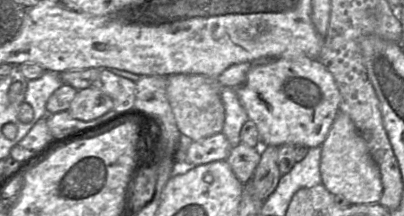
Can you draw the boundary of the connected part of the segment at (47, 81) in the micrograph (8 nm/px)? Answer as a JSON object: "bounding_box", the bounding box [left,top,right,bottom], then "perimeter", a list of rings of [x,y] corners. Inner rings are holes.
{"bounding_box":[25,71,64,121],"perimeter":[[[45,71],[41,77],[28,80],[25,102],[30,102],[33,107],[33,120],[38,121],[48,115],[46,104],[49,97],[64,84],[60,73]]]}

